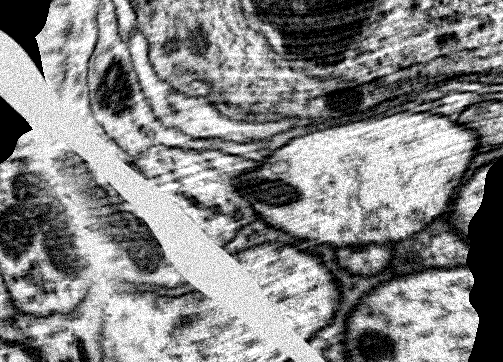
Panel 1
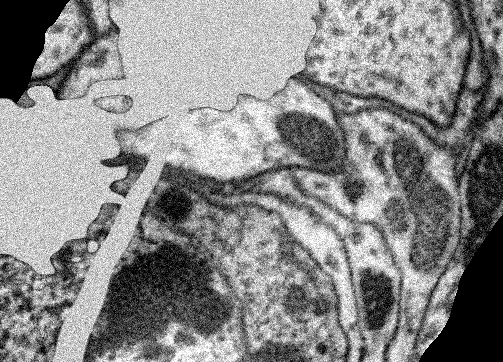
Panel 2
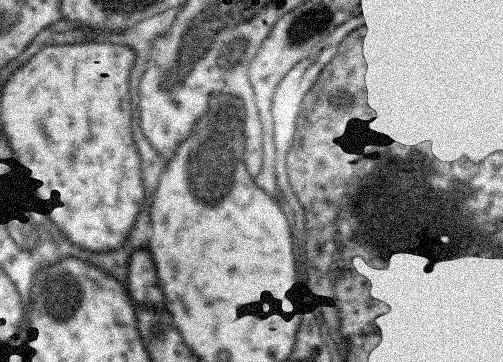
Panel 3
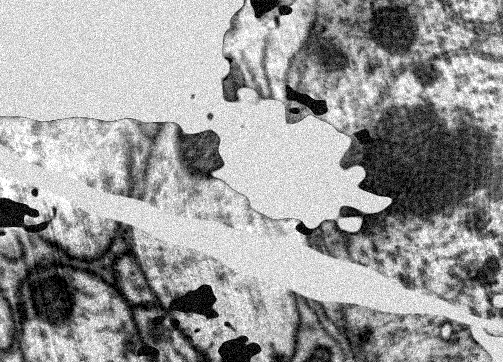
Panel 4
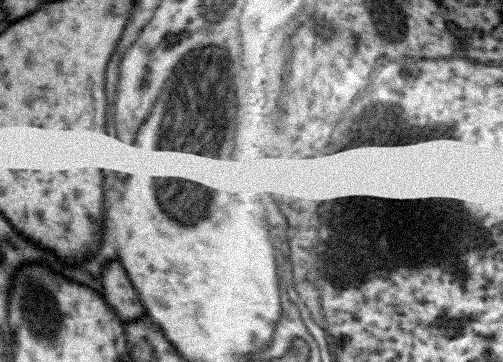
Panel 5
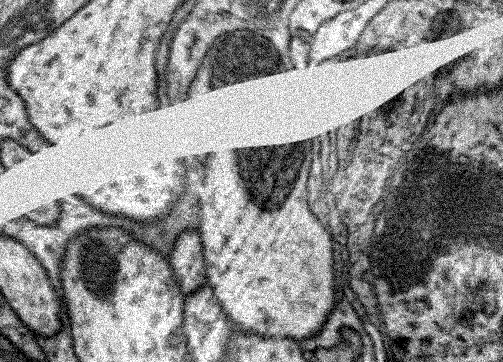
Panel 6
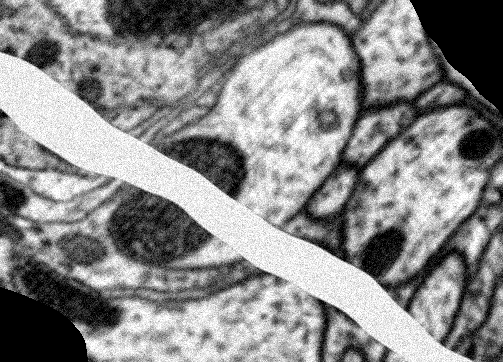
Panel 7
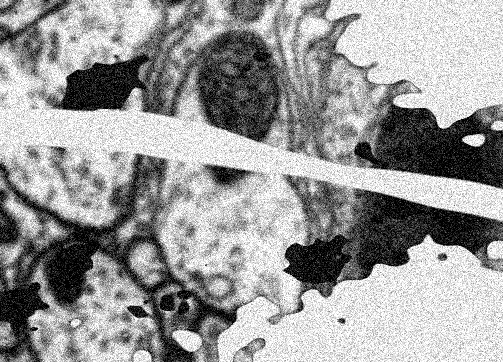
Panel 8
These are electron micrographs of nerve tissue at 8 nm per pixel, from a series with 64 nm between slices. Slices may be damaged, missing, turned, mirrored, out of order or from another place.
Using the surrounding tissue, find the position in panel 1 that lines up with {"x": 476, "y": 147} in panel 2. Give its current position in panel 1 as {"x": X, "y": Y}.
{"x": 86, "y": 287}

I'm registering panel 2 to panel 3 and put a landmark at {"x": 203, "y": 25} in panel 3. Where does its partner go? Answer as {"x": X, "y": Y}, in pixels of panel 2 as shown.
{"x": 435, "y": 212}

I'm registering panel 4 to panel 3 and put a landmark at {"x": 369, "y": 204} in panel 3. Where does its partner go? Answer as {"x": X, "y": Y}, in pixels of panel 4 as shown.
{"x": 376, "y": 163}

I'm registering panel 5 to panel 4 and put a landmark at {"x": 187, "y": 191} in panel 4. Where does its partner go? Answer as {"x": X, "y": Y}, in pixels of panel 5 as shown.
{"x": 167, "y": 239}

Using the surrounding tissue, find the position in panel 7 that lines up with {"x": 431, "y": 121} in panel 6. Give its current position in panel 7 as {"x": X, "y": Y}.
{"x": 88, "y": 36}

